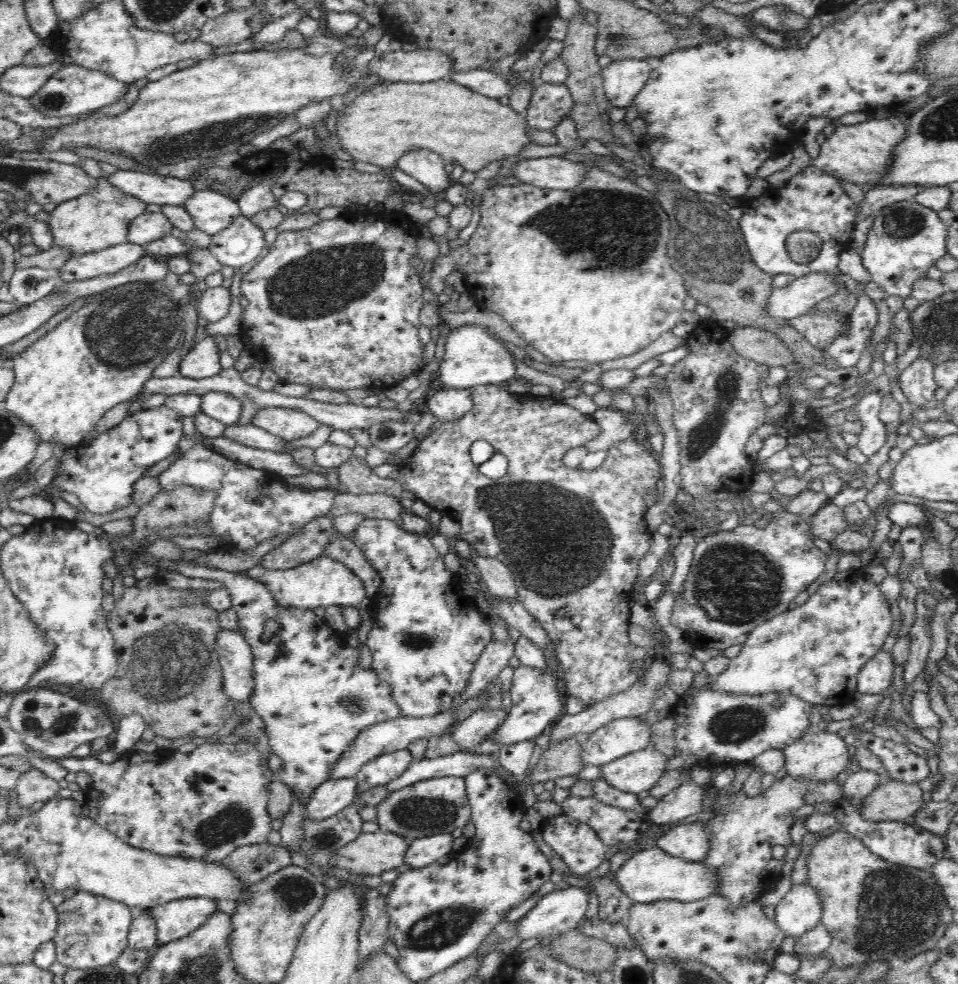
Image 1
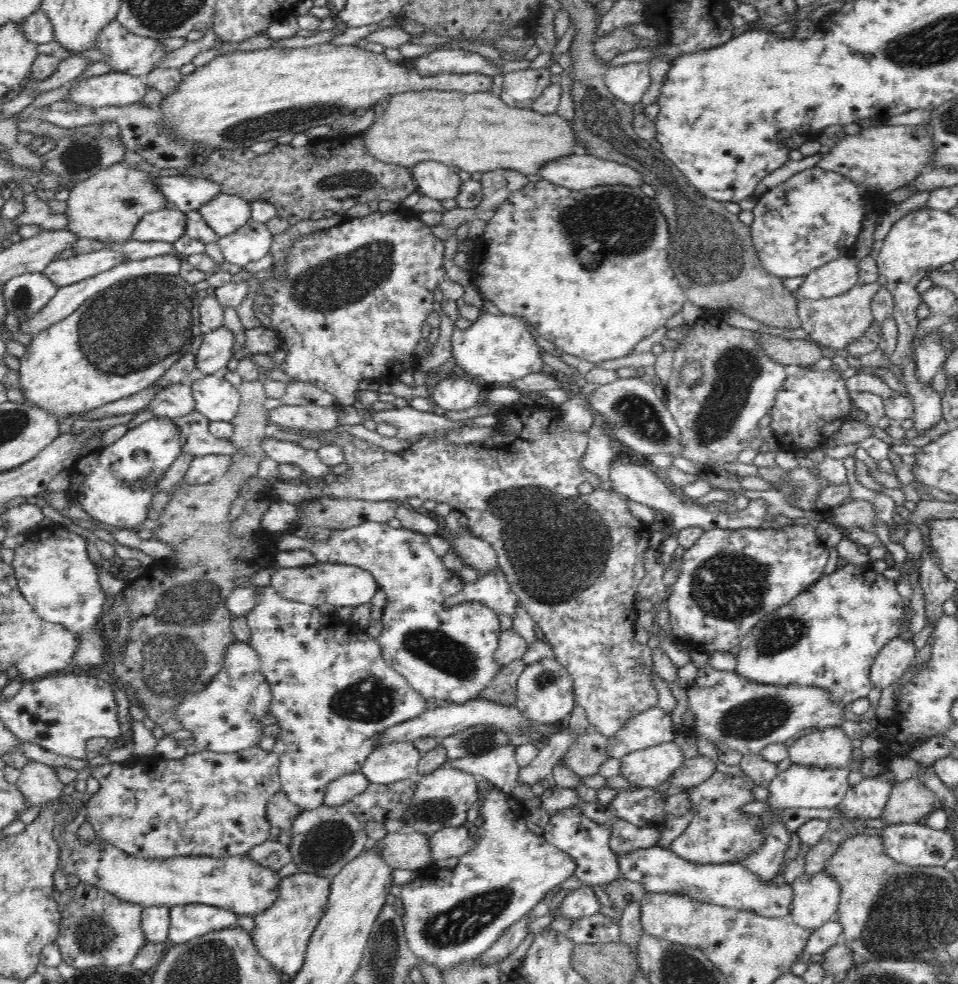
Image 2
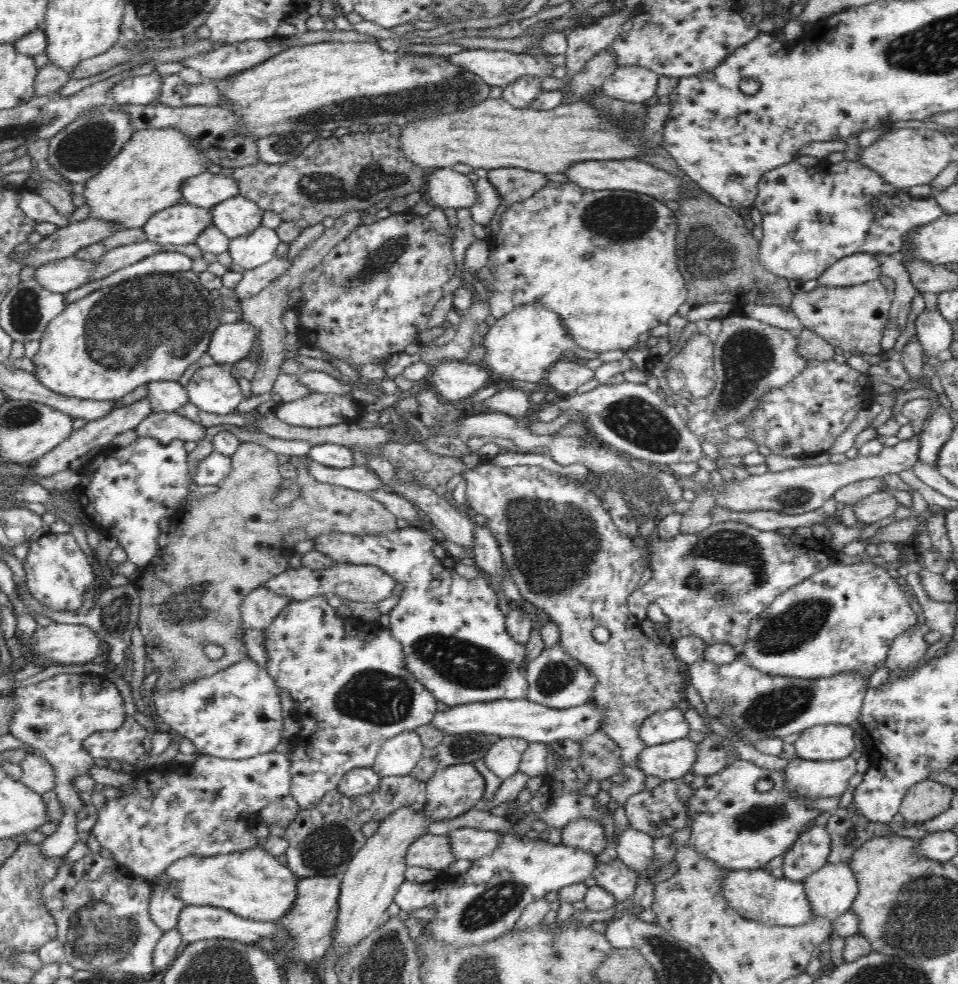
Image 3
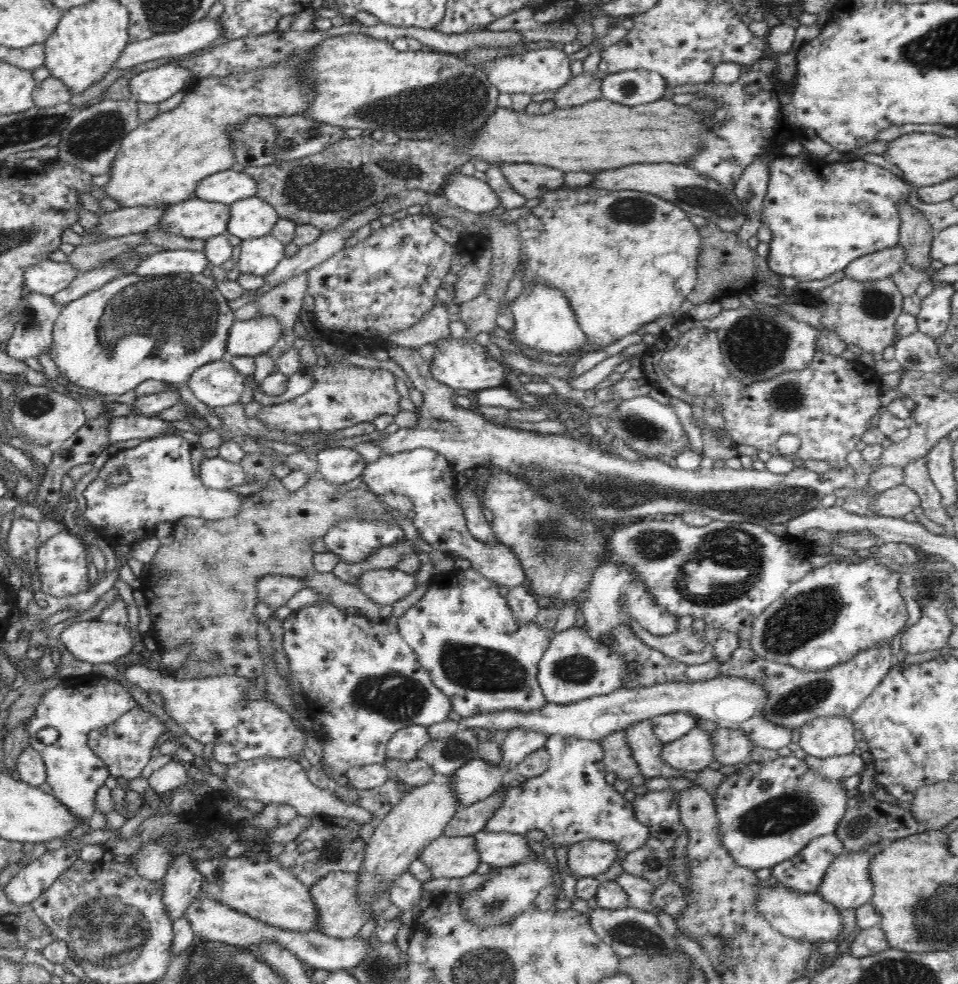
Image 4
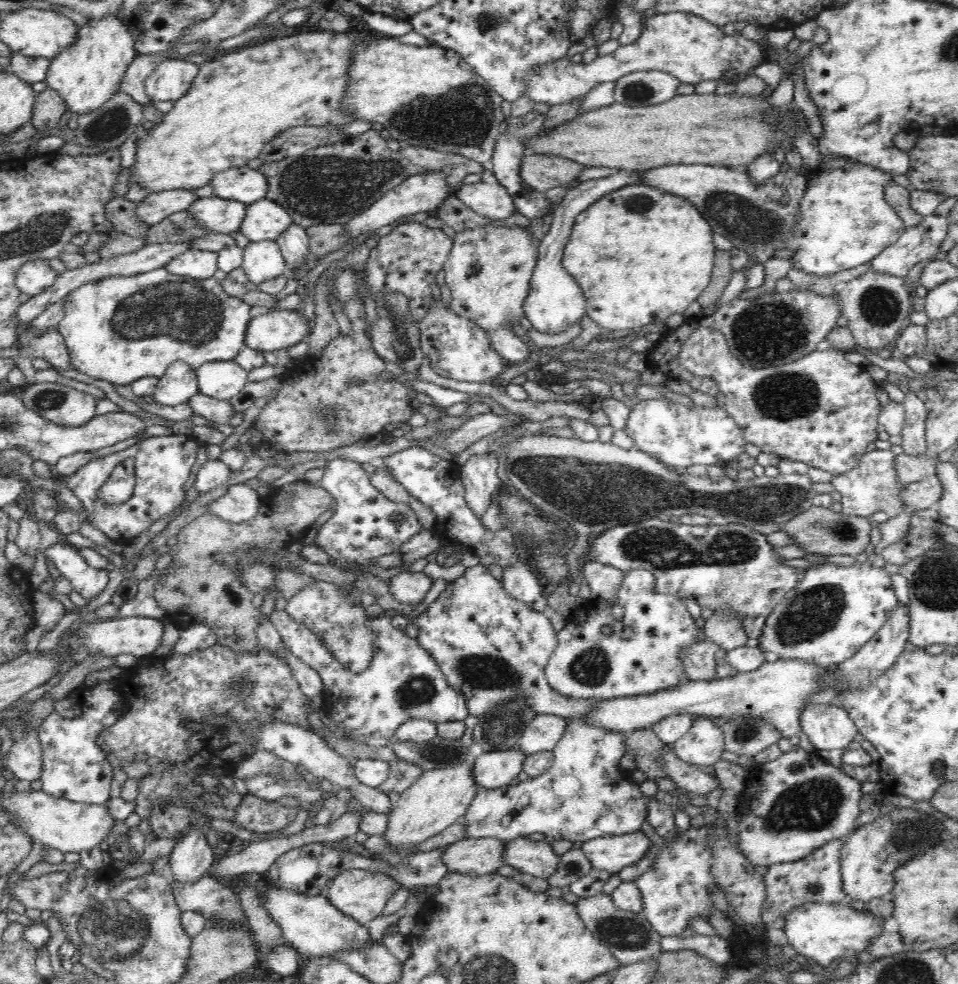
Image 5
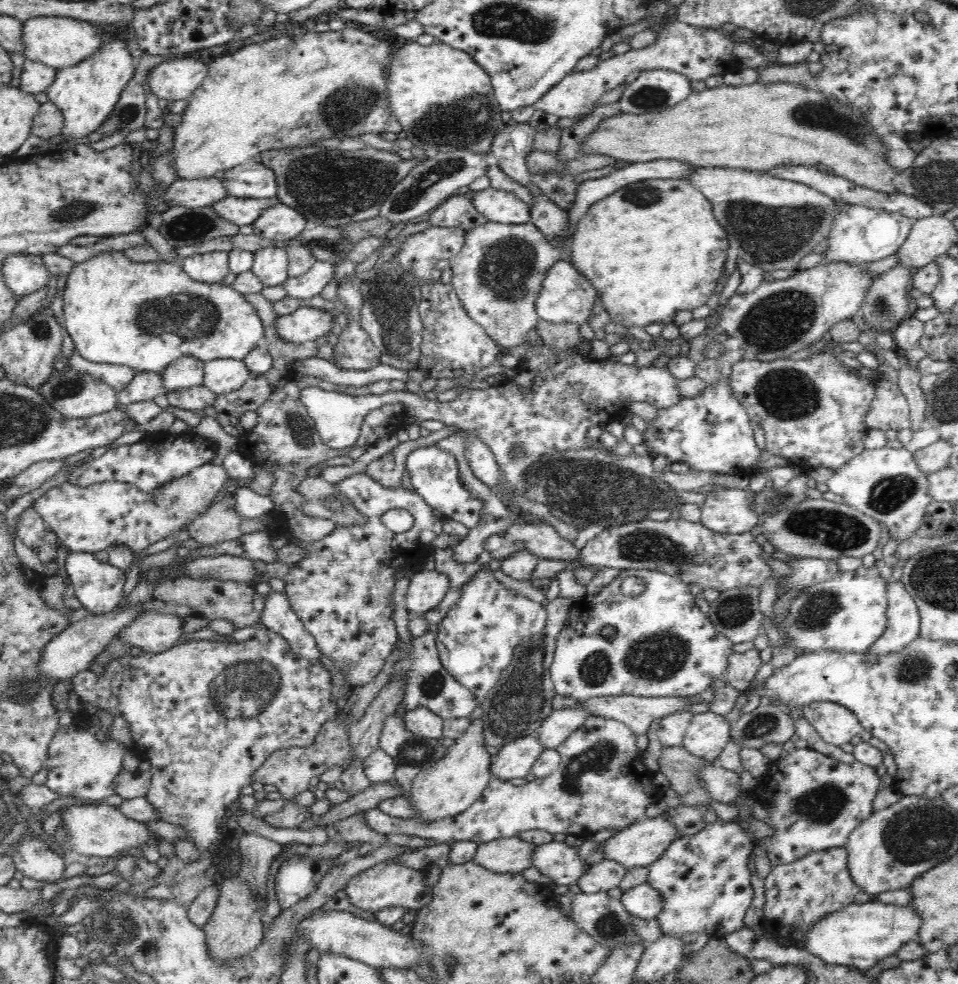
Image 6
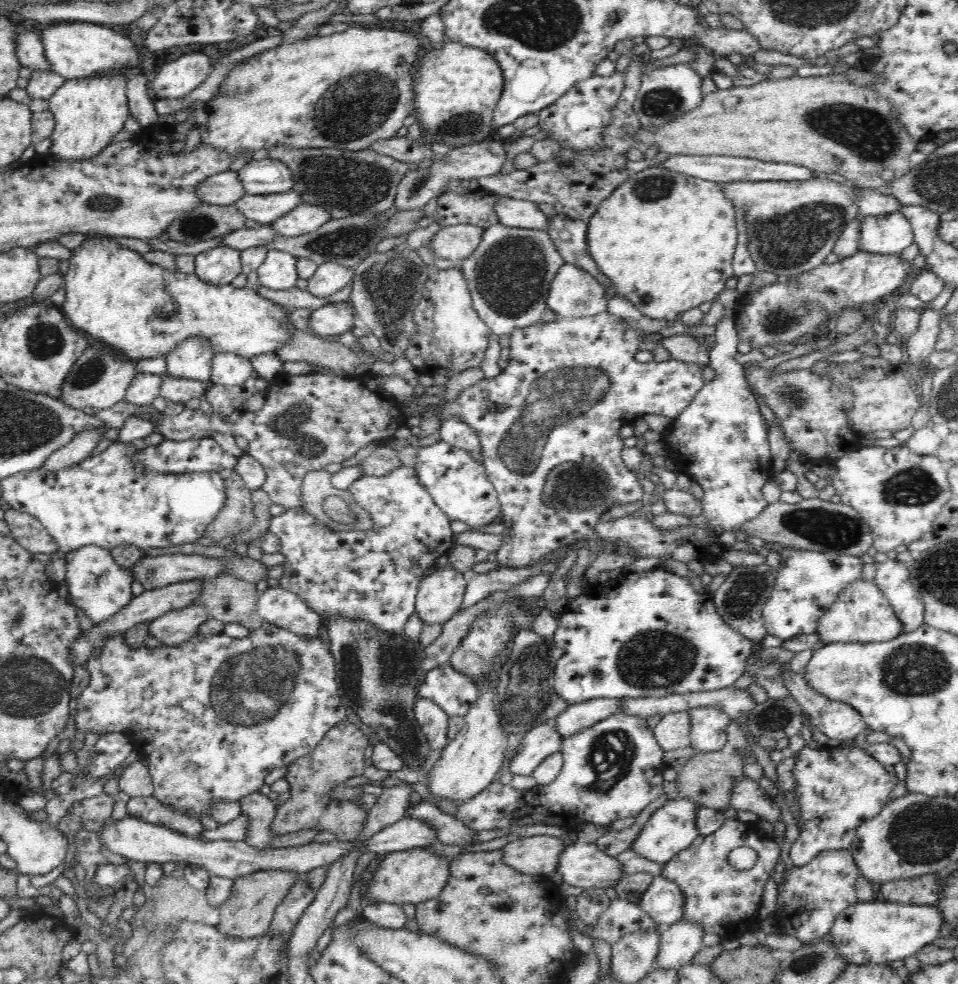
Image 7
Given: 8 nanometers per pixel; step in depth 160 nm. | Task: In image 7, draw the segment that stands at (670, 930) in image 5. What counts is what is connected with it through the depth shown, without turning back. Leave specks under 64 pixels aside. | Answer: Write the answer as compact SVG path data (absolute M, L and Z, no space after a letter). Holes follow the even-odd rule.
M737 818L726 819L725 823L708 836L698 835L690 847L678 852L672 860L663 863L660 876L675 882L684 897L682 920L699 924L708 934L718 934L723 939L734 939L751 928L758 920L758 909L762 902L763 888L766 880L774 872L774 866L780 858L780 845L773 838L765 839L758 835L757 823L740 822ZM748 846L758 853L756 864L748 870L736 870L728 863L728 854L734 848Z

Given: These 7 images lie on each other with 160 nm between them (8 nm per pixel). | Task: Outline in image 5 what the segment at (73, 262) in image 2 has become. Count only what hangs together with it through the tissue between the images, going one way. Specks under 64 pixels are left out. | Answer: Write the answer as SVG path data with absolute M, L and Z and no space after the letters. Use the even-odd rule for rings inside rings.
M40 258L28 260L24 262L24 266L16 270L13 277L20 292L34 296L48 290L56 282L56 270L52 269L48 261Z

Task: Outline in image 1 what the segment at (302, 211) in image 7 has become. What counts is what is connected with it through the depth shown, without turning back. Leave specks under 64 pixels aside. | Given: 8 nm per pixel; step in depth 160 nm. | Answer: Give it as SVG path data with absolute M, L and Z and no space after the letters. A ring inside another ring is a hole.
M196 189L183 207L192 217L195 228L210 235L228 228L241 215L237 201L210 189Z

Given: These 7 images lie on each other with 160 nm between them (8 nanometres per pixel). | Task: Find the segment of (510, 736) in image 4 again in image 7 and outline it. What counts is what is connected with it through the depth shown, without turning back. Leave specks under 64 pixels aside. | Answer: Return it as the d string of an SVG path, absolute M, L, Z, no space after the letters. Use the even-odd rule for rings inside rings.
M616 698L590 699L581 703L568 705L554 719L555 729L566 739L601 720L621 712L621 700Z

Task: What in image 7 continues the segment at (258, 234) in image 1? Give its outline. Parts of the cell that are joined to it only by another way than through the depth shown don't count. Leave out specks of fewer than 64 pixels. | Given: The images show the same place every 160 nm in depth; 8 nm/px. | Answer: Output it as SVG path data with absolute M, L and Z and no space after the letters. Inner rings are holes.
M269 249L264 262L257 268L260 284L272 290L288 290L300 285L296 268L297 257L274 249Z

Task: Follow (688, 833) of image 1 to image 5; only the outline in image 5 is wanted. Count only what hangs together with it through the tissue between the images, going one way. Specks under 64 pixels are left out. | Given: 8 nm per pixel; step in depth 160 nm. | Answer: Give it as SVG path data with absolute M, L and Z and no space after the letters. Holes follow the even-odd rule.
M798 748L797 750L790 749L787 752L783 752L783 755L779 756L775 761L755 765L755 769L750 770L745 786L746 788L740 795L739 811L736 815L736 820L738 821L737 848L739 848L739 851L747 857L754 866L769 867L771 864L794 862L808 856L811 852L814 852L829 840L840 839L841 836L844 836L854 830L855 820L860 814L859 803L863 796L860 787L861 784L862 782L846 775L842 769L837 769L832 764L824 762L817 751L806 753L802 748Z

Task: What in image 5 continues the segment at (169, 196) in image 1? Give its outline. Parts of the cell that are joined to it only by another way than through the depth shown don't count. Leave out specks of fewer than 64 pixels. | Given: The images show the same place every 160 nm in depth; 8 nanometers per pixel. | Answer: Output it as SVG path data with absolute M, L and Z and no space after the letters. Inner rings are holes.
M247 165L218 172L212 178L211 185L218 198L244 204L263 199L268 190L266 176Z

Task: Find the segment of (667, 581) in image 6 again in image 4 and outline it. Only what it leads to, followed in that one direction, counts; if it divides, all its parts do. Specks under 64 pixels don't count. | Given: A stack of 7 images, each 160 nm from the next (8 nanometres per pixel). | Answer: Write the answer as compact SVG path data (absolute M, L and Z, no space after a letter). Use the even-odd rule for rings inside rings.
M634 581L624 589L627 595L628 613L640 626L655 635L667 635L678 631L680 616L676 616L655 603L651 590L640 581ZM574 626L552 637L550 648L538 664L537 681L546 702L572 704L622 688L627 681L626 663L608 645L600 645L599 639L591 637L586 627Z

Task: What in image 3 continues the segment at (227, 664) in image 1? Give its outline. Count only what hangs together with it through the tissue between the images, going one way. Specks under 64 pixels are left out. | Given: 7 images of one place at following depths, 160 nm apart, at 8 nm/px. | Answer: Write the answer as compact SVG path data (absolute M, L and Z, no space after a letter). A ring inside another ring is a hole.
M249 657L218 673L212 673L210 676L186 684L182 688L176 688L176 690L157 692L154 687L148 698L154 702L157 714L162 717L162 722L166 722L175 734L181 734L191 740L196 746L197 752L202 755L245 759L274 751L274 747L282 740L284 717L282 717L278 687L267 669L259 666Z

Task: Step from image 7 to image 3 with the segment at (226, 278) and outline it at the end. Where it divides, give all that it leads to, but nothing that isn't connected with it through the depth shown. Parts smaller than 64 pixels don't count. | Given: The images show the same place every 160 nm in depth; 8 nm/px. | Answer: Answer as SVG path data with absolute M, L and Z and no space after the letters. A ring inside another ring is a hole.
M160 251L144 258L144 260L136 261L134 264L120 268L111 275L104 278L85 283L78 288L69 290L64 294L65 304L76 302L84 296L88 296L90 292L106 288L106 286L117 285L119 282L128 280L134 276L142 274L154 273L176 273L187 272L192 268L193 259L178 252Z

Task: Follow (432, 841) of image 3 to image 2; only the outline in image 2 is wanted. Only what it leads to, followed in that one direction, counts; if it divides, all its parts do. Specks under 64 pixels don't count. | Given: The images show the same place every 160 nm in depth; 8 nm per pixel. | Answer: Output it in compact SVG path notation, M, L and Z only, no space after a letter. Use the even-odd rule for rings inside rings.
M387 832L375 846L379 850L380 858L394 869L421 872L436 864L434 858L431 858L428 834L423 832Z

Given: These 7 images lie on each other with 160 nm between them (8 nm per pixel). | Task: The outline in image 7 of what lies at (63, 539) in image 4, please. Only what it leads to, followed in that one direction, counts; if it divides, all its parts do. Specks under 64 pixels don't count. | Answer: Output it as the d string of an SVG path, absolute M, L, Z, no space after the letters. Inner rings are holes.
M89 545L63 556L66 561L65 583L72 597L72 603L81 608L92 622L99 623L104 619L110 619L134 598L131 590L134 581L133 572L130 568L120 567L111 556L111 550Z

